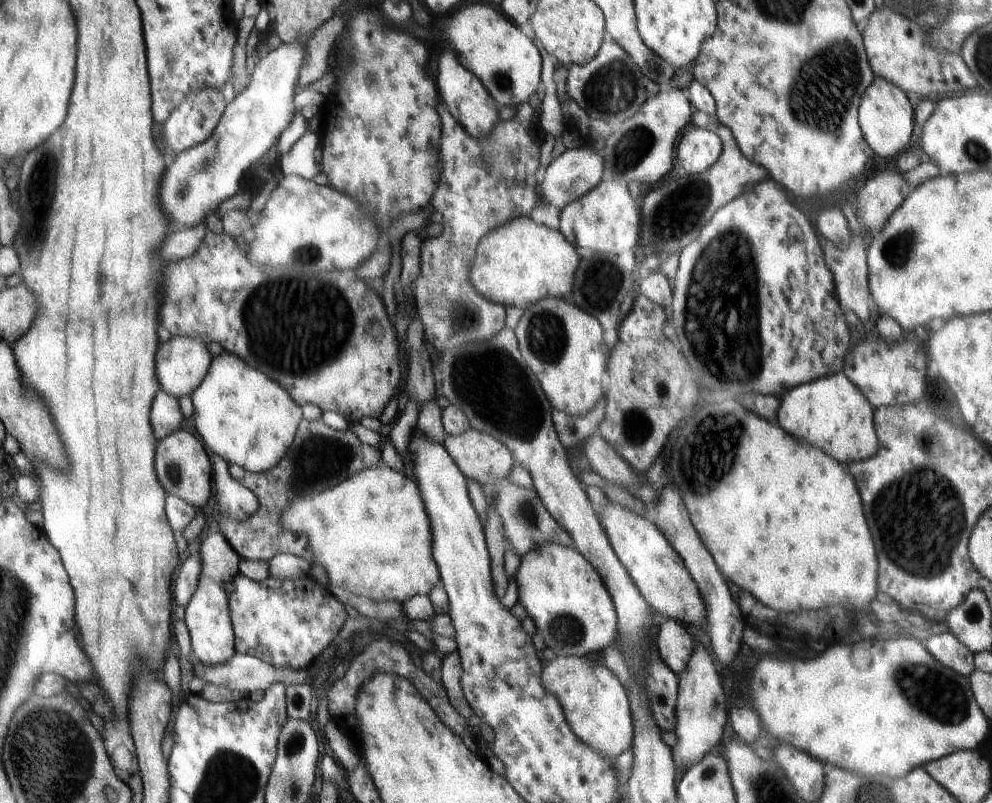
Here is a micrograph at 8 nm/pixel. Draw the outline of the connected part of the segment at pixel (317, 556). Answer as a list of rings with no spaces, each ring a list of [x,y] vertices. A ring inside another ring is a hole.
[[[385,463],[358,472],[357,475],[346,479],[344,483],[337,484],[334,488],[327,488],[324,492],[319,492],[319,494],[314,496],[304,495],[302,498],[292,500],[292,506],[284,512],[282,522],[284,522],[284,528],[289,529],[293,533],[308,537],[308,554],[313,559],[312,563],[316,562],[316,564],[320,564],[326,570],[330,586],[347,595],[366,597],[371,601],[397,601],[398,603],[403,603],[414,595],[429,595],[432,587],[438,580],[441,580],[440,570],[433,552],[434,536],[432,524],[430,524],[428,512],[426,512],[420,486],[418,486],[414,477],[407,477],[404,472],[397,472],[396,469],[391,469]]]

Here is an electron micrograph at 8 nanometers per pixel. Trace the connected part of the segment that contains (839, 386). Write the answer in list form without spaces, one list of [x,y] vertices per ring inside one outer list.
[[[845,372],[836,373],[833,377],[823,376],[810,384],[802,384],[802,388],[794,388],[794,392],[786,392],[781,396],[777,410],[778,424],[786,428],[786,432],[794,432],[794,436],[802,436],[810,448],[822,448],[828,456],[842,460],[842,464],[872,459],[880,448],[872,404],[864,396],[861,389],[851,381]]]

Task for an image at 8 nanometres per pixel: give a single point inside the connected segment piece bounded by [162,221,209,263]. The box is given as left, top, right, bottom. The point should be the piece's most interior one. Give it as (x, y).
(182, 243)

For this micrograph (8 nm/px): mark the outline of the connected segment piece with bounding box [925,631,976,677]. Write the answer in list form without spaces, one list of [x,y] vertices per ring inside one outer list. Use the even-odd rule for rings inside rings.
[[[950,631],[931,633],[925,641],[926,649],[943,665],[969,677],[976,670],[976,655]]]

